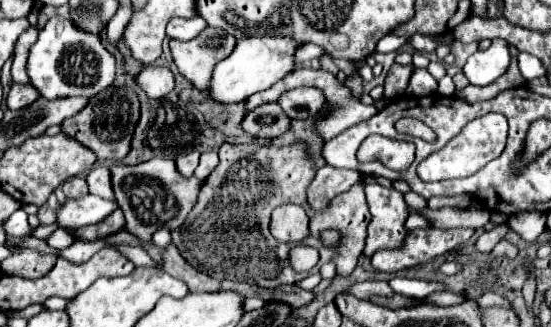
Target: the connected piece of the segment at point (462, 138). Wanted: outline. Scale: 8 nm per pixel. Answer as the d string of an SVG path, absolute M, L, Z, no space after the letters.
M485 115L463 127L459 137L453 137L441 151L435 151L419 165L419 177L423 181L441 181L453 177L467 177L499 157L507 141L507 119L503 115Z

